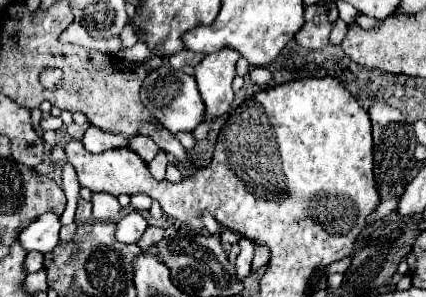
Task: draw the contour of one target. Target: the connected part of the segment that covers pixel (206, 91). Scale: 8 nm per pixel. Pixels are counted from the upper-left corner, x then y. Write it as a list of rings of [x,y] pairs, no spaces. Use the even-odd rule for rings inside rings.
[[[221,49],[217,53],[205,55],[205,59],[195,67],[195,79],[205,103],[203,121],[213,123],[219,115],[227,113],[233,101],[231,81],[235,79],[235,63],[241,55],[235,49]]]

